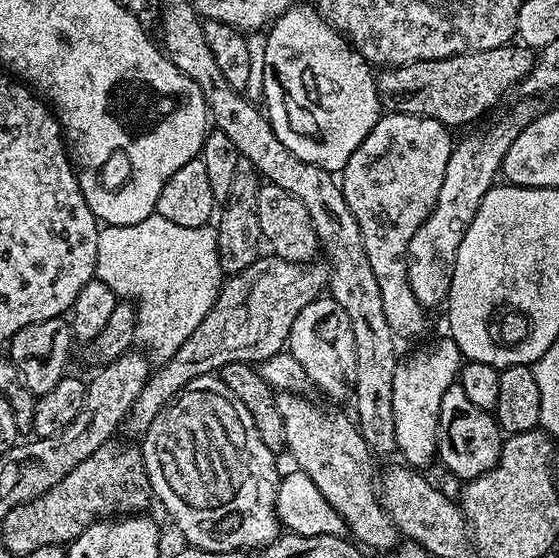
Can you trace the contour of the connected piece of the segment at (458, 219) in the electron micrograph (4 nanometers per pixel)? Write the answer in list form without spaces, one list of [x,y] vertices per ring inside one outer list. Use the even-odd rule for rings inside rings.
[[[532,97],[525,98],[524,104],[513,115],[496,123],[484,139],[464,139],[453,146],[450,161],[446,161],[446,177],[442,177],[442,189],[438,189],[438,201],[426,217],[426,221],[410,237],[408,246],[408,284],[425,309],[433,309],[445,302],[450,289],[450,281],[454,277],[454,261],[458,261],[458,245],[462,245],[462,237],[466,237],[466,229],[470,229],[470,221],[474,221],[474,213],[478,213],[478,205],[482,197],[497,182],[504,166],[504,158],[518,133],[530,125],[540,114],[541,104]]]

